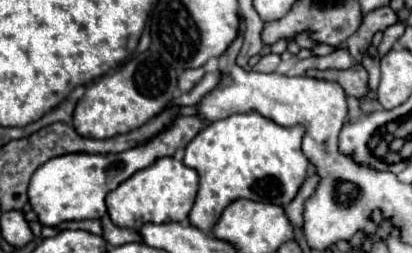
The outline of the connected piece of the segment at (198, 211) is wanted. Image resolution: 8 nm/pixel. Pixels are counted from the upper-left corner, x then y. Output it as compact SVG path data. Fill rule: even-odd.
M258 112L234 114L206 126L186 146L184 154L184 164L200 176L198 196L190 210L190 224L204 232L212 230L224 208L238 198L288 204L296 196L308 170L308 160L300 148L302 136L304 126L284 128Z

